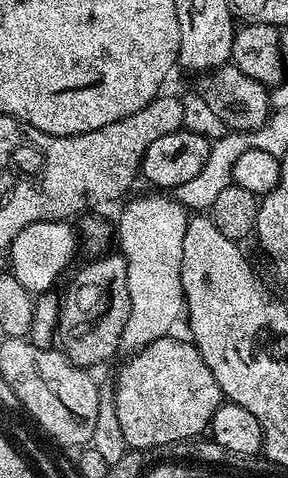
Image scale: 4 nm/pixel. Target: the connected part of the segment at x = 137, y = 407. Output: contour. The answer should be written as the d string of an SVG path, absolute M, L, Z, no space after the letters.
M176 334L163 336L130 355L125 360L126 364L117 372L117 390L112 391L113 402L119 427L130 449L161 450L171 442L200 437L208 429L215 410L223 402L219 382L215 382L215 374L211 374L207 362L203 362L203 354L199 354L192 339L184 339L180 340Z

